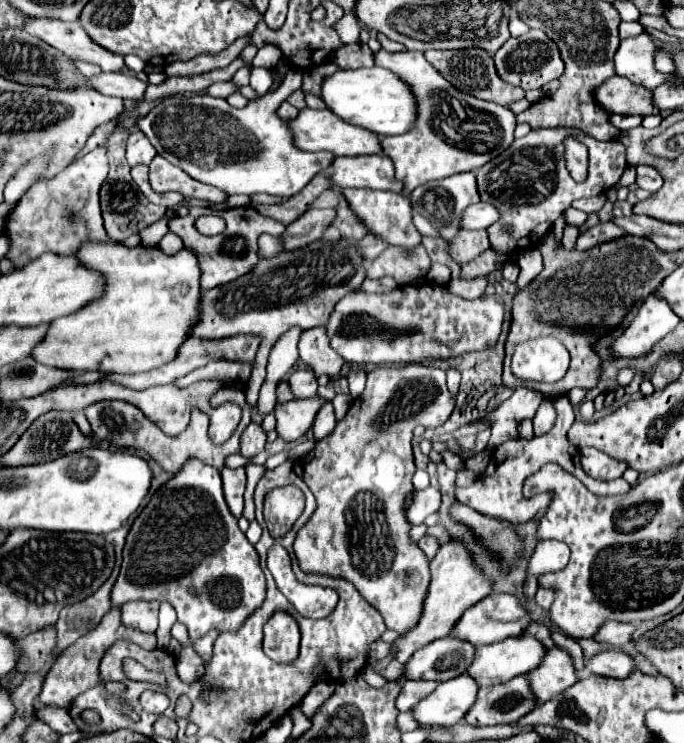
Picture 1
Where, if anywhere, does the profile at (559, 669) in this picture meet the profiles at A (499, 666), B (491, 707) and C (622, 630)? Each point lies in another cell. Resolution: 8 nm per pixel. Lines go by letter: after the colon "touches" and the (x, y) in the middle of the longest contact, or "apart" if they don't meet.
A: touches (537, 663)
B: touches (529, 689)
C: apart

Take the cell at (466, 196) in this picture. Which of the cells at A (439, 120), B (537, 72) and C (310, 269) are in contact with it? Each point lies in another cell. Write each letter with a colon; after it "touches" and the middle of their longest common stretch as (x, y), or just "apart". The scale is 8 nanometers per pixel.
A: touches (440, 179)
B: apart
C: apart

